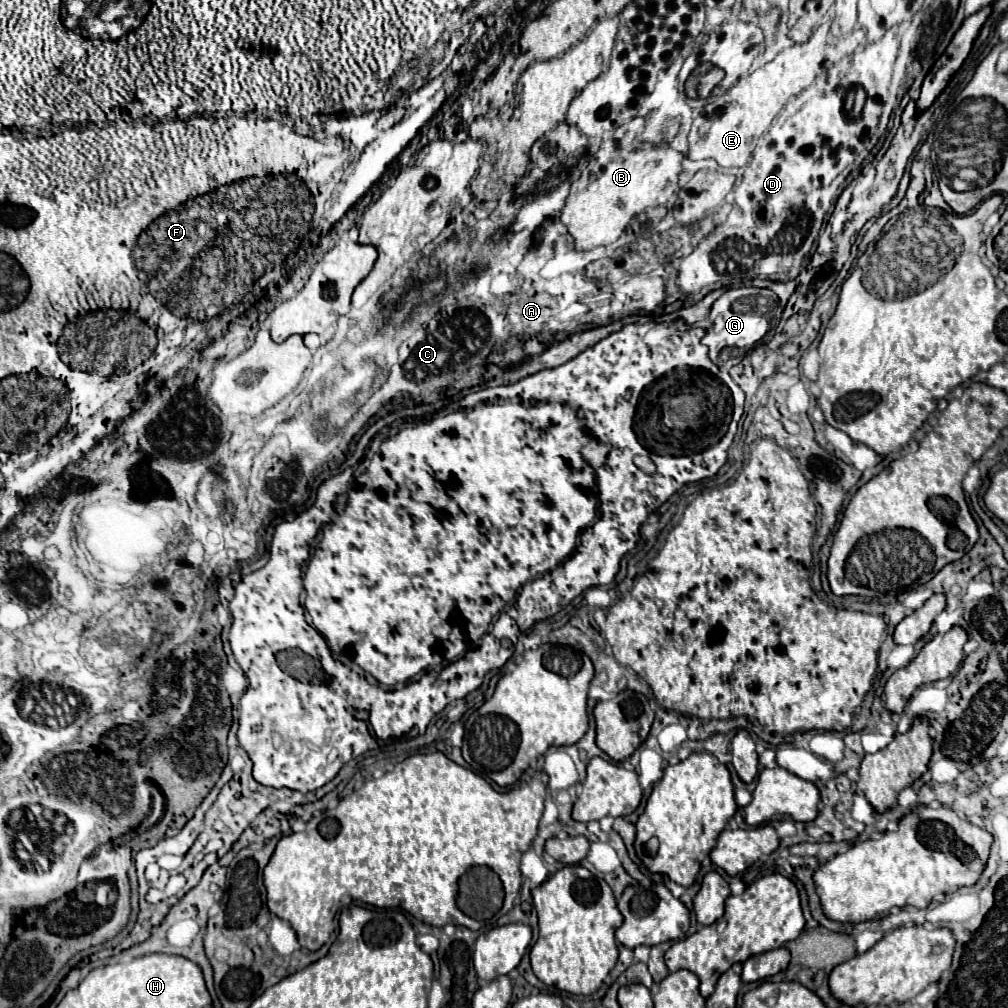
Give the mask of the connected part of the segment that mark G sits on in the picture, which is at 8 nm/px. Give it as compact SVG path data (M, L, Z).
M760 287L728 289L728 291L712 305L712 311L710 311L710 317L708 317L710 323L712 323L712 327L708 329L706 337L702 339L702 343L710 349L710 359L712 359L714 363L720 363L718 355L720 355L720 351L722 351L724 347L736 347L736 349L744 349L744 351L756 347L762 339L766 339L770 333L776 331L776 327L778 327L778 323L780 323L780 319L782 319L782 311L784 311L784 307L780 305L778 295L776 295L772 289L760 289Z

